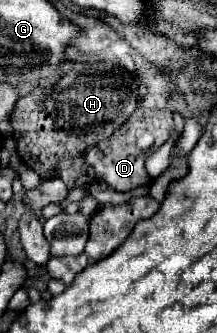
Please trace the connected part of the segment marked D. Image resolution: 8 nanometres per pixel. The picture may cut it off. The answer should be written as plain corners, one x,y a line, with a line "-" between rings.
139,107
129,121
113,133
107,141
101,141
99,145
93,145
85,151
85,159
89,165
93,165
95,175
105,181
115,191
131,191
143,185
151,183
151,177
145,169
145,159
157,151
173,133
173,117
167,109
145,109

